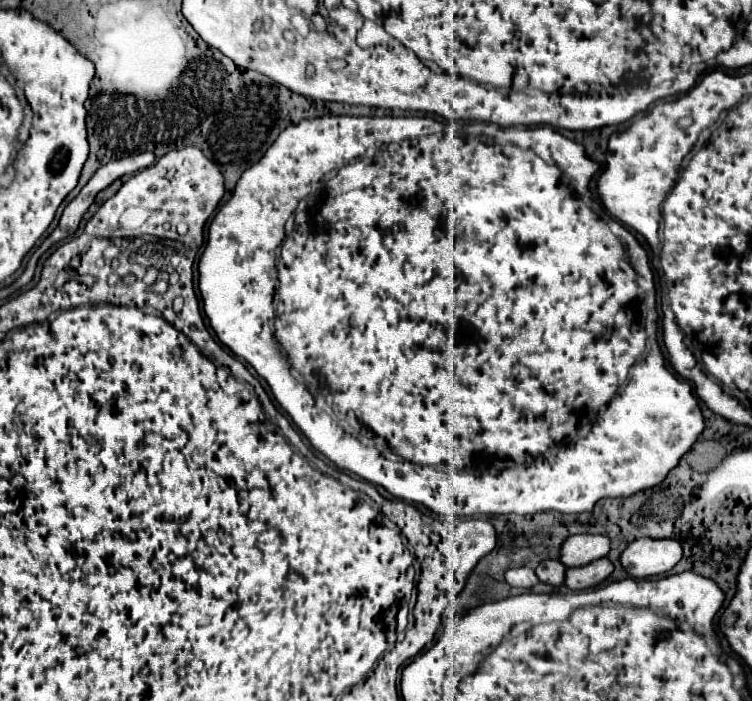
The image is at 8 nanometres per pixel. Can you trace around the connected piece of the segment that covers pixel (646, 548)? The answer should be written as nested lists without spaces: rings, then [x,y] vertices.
[[[635,539],[621,553],[621,565],[631,577],[645,579],[671,571],[681,557],[681,545],[675,539]]]

